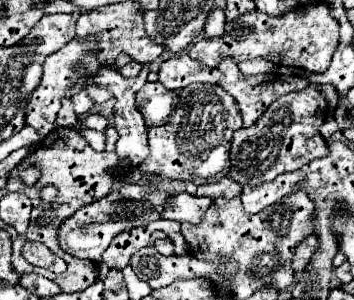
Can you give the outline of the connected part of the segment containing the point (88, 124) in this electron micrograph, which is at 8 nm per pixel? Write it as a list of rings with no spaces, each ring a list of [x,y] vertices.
[[[91,114],[87,118],[81,118],[79,124],[83,128],[91,128],[91,130],[97,130],[97,132],[105,132],[109,128],[109,120],[105,116],[101,116],[101,114]]]

